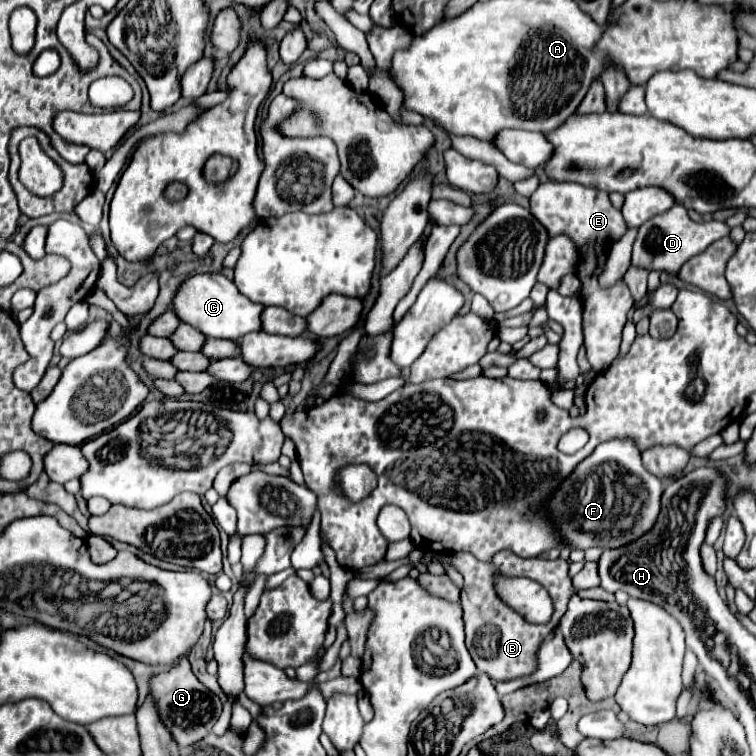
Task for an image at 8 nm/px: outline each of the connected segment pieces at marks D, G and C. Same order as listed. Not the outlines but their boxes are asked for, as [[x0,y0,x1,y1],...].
[[632,205,730,273],[150,657,222,747],[174,273,264,341]]

